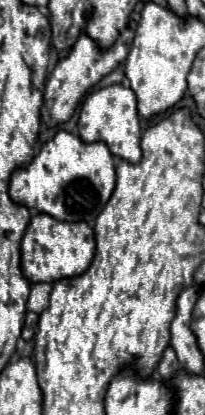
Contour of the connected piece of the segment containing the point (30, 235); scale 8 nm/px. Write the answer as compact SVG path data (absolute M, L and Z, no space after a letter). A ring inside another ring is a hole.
M36 214L22 238L22 272L28 282L56 282L86 272L94 258L94 232L86 222L58 222L52 216Z

